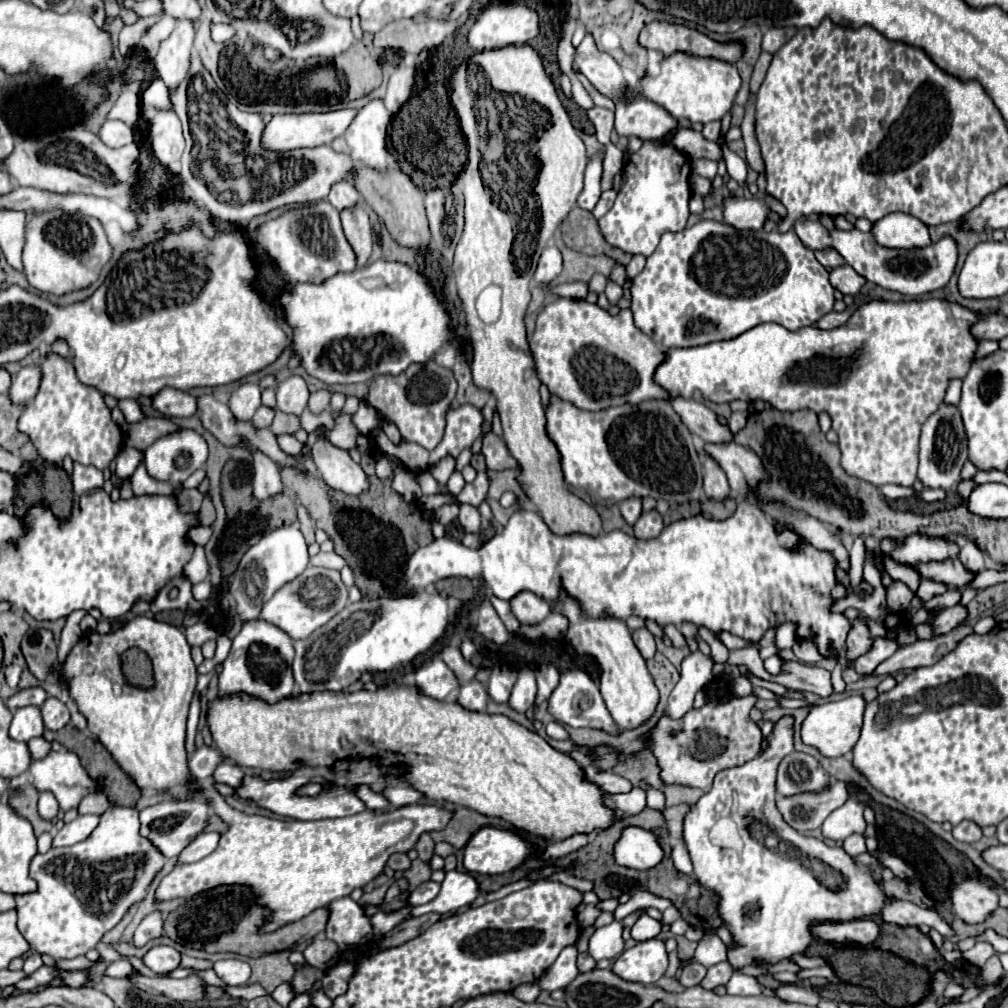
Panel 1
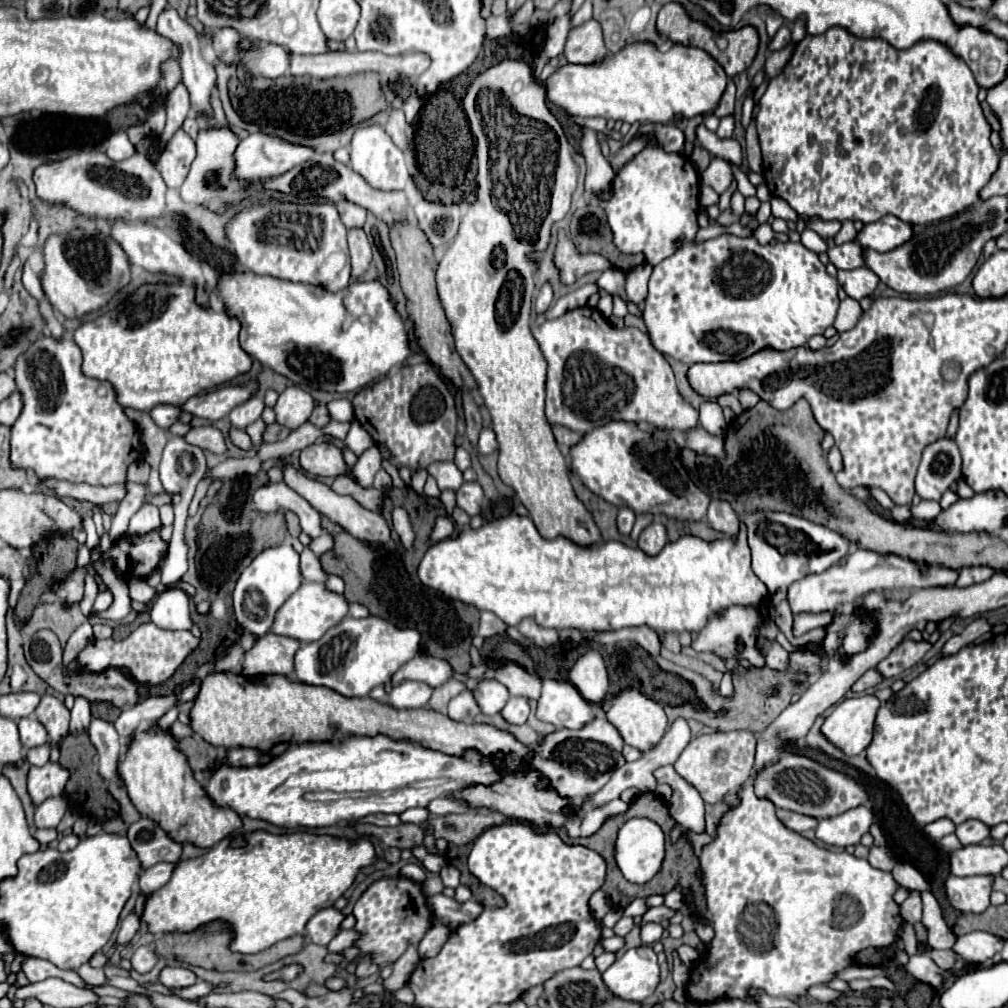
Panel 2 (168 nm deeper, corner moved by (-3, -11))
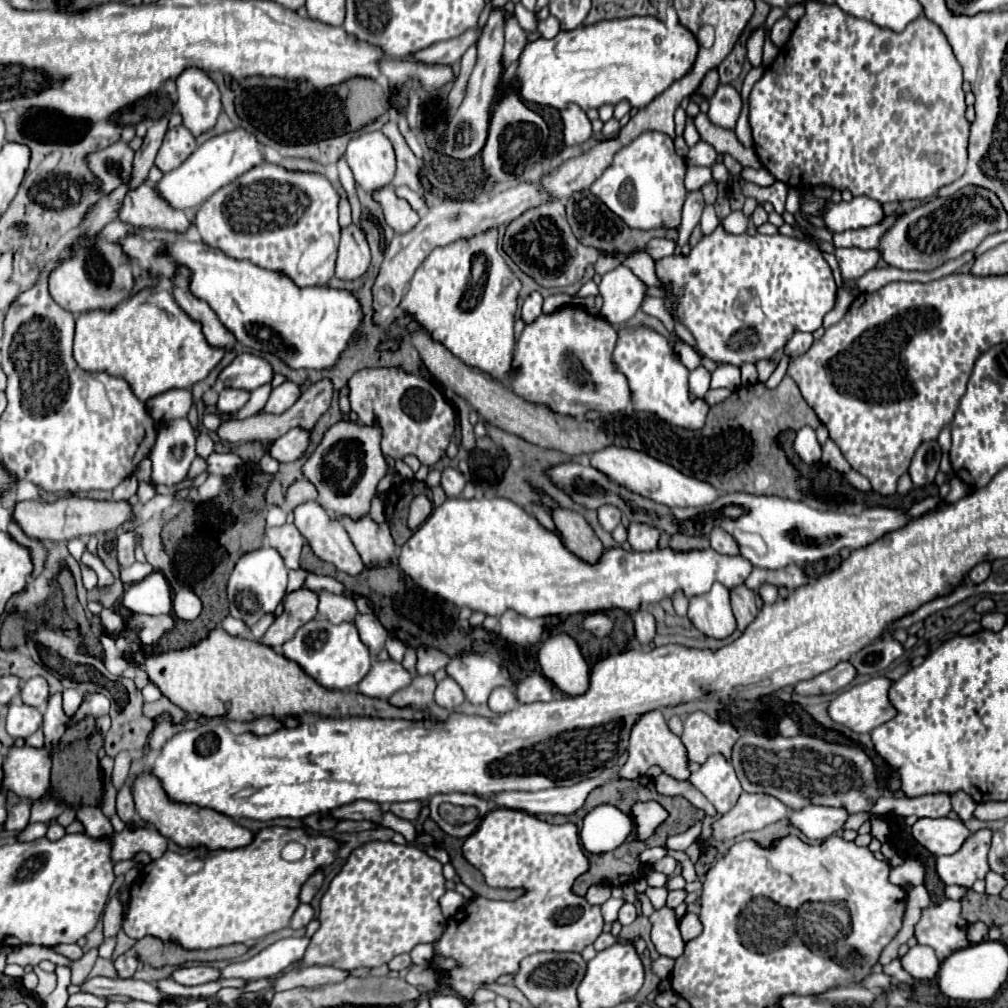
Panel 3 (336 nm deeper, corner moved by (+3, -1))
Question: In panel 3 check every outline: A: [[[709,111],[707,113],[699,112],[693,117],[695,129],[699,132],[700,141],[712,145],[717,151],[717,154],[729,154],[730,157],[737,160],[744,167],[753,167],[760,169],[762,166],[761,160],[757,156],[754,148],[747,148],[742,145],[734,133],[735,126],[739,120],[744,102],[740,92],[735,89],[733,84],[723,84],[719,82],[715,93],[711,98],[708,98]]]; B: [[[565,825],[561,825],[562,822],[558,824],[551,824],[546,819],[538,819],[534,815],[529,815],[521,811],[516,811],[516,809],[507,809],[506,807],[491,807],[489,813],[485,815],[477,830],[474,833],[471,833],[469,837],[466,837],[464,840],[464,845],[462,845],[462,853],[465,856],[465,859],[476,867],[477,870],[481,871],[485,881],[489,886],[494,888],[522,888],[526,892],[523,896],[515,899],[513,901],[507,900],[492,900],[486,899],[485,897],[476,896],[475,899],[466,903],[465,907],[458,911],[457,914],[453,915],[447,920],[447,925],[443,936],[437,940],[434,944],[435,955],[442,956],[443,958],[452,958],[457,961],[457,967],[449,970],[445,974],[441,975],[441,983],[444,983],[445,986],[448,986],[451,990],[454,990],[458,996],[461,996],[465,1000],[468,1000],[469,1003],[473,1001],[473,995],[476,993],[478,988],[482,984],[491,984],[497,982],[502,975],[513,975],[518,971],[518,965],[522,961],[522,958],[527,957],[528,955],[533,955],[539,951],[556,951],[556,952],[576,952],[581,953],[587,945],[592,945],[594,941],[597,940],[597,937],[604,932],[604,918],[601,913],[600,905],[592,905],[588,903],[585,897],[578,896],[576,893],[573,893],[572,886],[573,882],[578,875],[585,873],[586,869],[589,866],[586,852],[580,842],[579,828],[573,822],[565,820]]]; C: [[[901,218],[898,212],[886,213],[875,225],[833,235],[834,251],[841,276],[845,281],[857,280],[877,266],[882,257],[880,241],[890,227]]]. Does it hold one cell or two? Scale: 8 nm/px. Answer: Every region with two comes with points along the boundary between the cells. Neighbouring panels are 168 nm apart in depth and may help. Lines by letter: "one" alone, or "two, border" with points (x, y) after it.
A: two, border (706, 113), (706, 116), (714, 124), (733, 130)
B: one
C: two, border (836, 248), (838, 246), (858, 246), (860, 248), (877, 248), (879, 250)

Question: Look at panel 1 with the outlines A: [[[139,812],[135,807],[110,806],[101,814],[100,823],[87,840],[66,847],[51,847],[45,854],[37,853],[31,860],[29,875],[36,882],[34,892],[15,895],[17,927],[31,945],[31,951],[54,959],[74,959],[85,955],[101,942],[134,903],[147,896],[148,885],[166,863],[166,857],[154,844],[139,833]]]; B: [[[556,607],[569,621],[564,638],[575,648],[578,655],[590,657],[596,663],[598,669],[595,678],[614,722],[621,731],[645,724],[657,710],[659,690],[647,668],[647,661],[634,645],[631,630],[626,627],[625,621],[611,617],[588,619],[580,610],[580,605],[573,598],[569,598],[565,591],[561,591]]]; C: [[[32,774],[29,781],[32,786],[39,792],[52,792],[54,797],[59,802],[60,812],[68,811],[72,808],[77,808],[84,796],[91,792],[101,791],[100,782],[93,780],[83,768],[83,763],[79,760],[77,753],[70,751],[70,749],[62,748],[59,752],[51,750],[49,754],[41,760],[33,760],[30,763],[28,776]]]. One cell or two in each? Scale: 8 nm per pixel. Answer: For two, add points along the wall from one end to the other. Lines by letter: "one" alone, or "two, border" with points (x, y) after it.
A: one
B: one
C: one

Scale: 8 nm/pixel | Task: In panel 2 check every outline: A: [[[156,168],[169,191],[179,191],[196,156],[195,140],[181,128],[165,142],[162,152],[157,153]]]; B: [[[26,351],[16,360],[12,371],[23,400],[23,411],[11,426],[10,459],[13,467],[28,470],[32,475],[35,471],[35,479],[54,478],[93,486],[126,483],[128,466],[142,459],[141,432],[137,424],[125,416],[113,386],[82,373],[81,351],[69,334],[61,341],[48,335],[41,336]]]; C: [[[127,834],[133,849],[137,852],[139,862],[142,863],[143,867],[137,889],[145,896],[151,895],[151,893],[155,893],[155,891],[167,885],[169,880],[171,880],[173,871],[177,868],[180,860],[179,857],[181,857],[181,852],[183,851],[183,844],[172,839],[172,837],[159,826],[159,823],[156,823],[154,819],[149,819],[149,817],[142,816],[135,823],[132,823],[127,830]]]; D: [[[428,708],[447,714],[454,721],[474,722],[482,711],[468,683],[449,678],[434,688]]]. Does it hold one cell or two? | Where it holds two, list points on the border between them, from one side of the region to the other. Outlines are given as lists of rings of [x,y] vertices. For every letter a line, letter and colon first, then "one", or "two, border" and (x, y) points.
A: one
B: one
C: two, border (177, 862), (161, 861), (143, 870)
D: two, border (469, 687), (459, 692), (447, 704), (446, 713)

